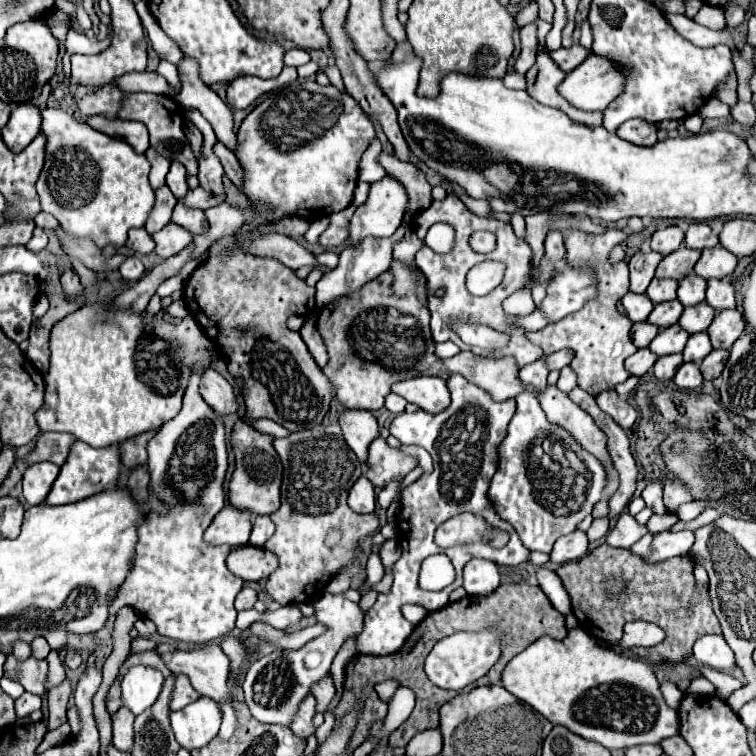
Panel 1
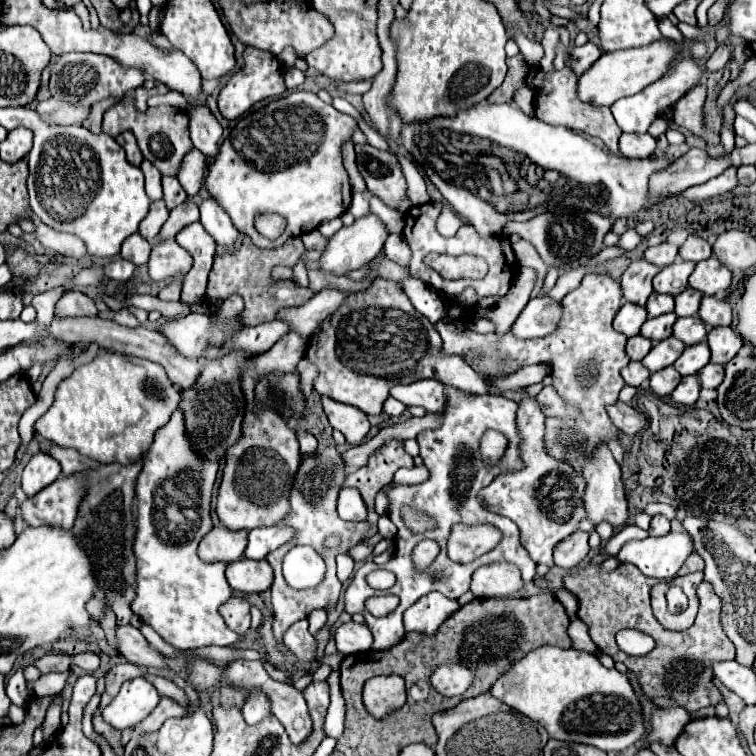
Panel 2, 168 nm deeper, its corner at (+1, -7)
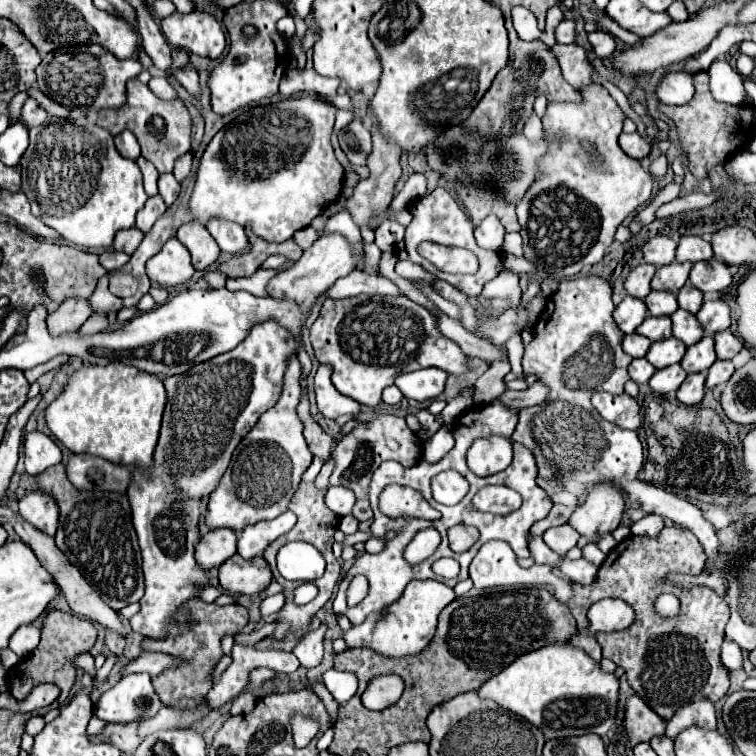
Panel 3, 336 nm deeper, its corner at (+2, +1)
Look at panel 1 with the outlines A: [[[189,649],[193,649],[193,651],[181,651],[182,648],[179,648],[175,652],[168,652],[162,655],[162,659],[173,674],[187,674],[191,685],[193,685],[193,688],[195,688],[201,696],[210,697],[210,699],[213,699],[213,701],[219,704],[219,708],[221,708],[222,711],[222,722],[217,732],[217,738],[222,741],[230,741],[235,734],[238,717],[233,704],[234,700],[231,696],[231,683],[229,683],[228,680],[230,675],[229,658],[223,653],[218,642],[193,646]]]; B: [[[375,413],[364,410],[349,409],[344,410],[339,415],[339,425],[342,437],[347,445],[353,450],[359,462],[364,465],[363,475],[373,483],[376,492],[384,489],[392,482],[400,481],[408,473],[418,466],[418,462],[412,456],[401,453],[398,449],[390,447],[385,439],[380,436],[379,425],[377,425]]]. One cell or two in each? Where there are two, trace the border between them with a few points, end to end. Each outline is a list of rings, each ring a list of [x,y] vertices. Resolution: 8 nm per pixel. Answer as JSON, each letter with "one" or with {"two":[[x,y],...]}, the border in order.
{"A":"one","B":{"two":[[379,436],[370,443],[364,466]]}}

